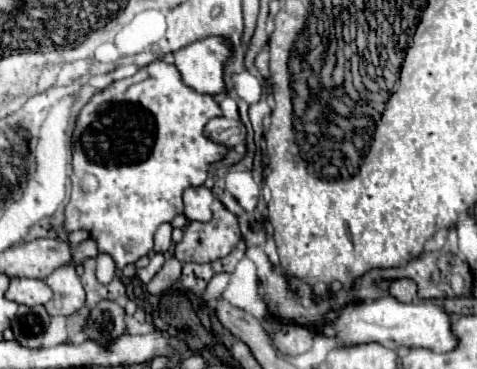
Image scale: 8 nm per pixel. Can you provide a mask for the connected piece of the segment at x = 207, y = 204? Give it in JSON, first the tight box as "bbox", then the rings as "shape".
{"bbox":[184,186,214,222],"shape":[[[206,186],[186,188],[184,190],[184,216],[188,220],[210,222],[210,218],[212,218],[212,202],[214,202],[214,196]]]}

